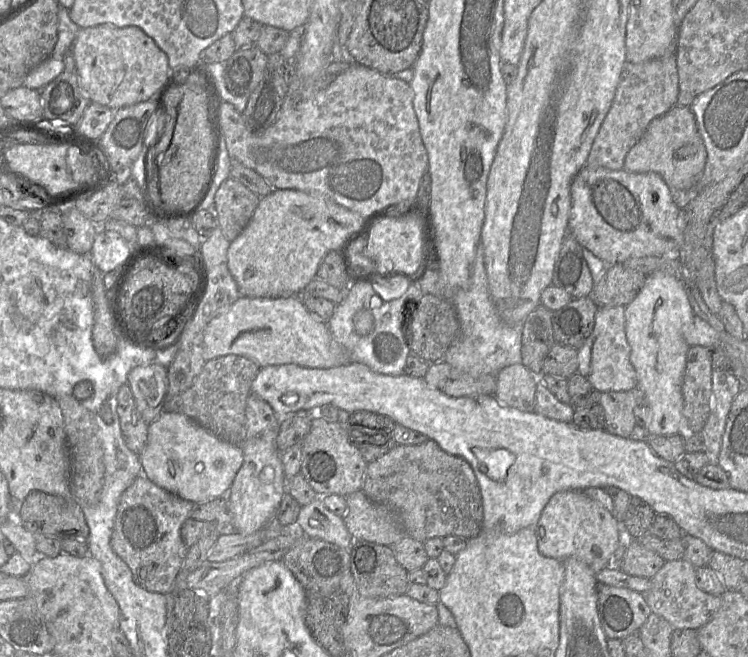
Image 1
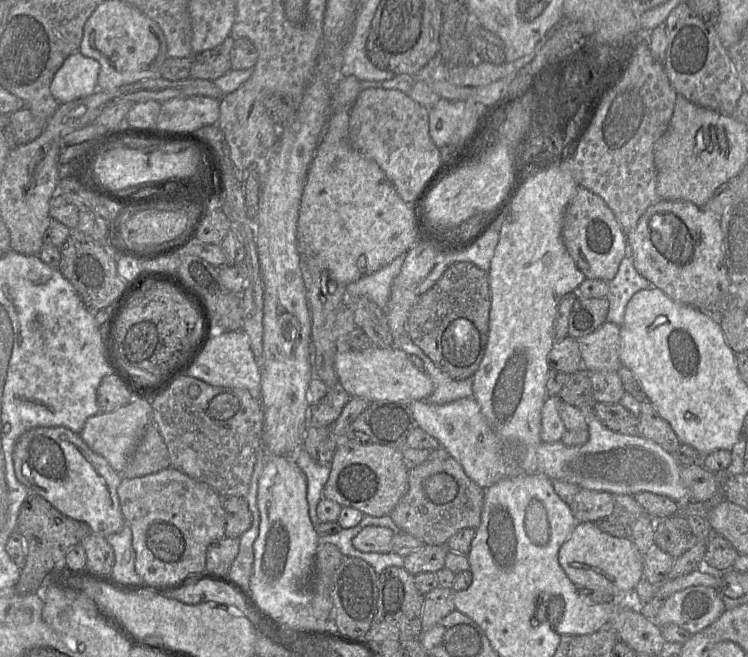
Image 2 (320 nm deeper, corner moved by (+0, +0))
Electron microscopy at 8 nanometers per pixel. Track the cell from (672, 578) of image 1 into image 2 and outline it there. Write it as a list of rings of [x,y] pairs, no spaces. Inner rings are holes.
[[[693,586],[669,596],[653,621],[659,627],[672,623],[697,634],[713,624],[725,610],[719,590]]]

